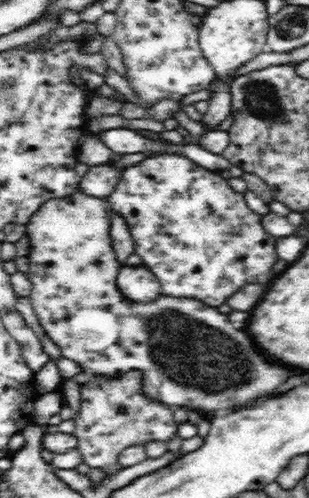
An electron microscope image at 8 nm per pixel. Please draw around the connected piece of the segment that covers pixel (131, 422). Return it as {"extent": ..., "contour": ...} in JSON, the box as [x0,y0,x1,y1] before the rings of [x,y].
{"extent":[75,370,177,477],"contour":[[[139,370],[105,377],[95,373],[95,378],[80,385],[81,412],[75,416],[77,450],[83,462],[93,468],[101,468],[110,477],[119,469],[118,456],[133,444],[147,444],[153,440],[169,442],[177,436],[177,422],[173,419],[174,408],[146,396],[142,388],[143,372]]]}

